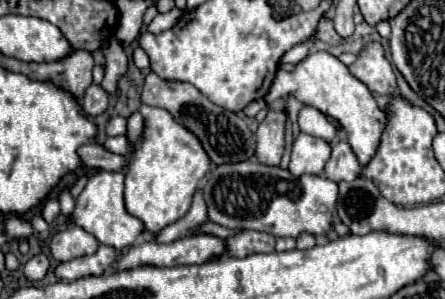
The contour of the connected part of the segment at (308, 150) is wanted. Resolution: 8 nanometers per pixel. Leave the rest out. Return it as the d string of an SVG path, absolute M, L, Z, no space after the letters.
M301 133L293 143L289 171L291 175L321 175L325 163L329 161L329 155L331 155L329 143Z

